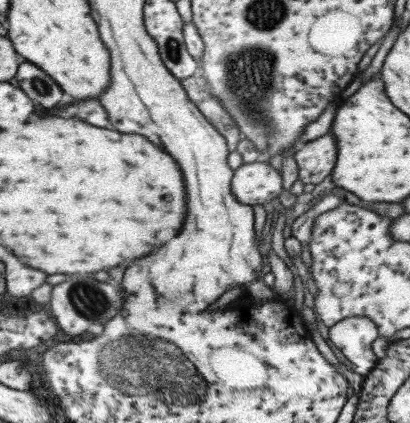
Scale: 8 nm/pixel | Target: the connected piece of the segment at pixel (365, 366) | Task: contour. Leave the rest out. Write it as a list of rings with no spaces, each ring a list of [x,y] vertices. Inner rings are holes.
[[[346,317],[328,327],[328,340],[342,352],[362,378],[376,365],[371,344],[379,337],[368,317]]]

